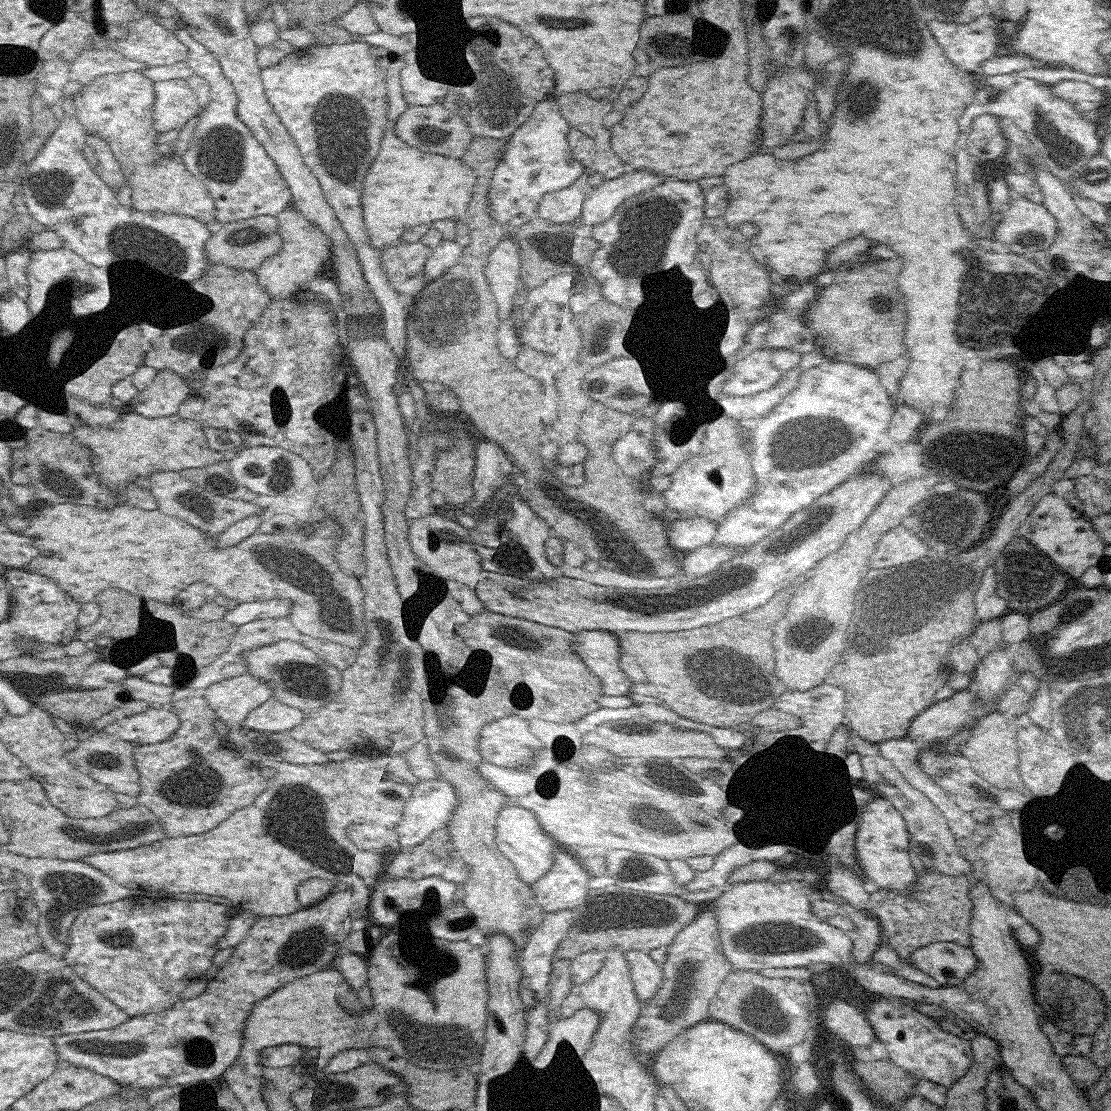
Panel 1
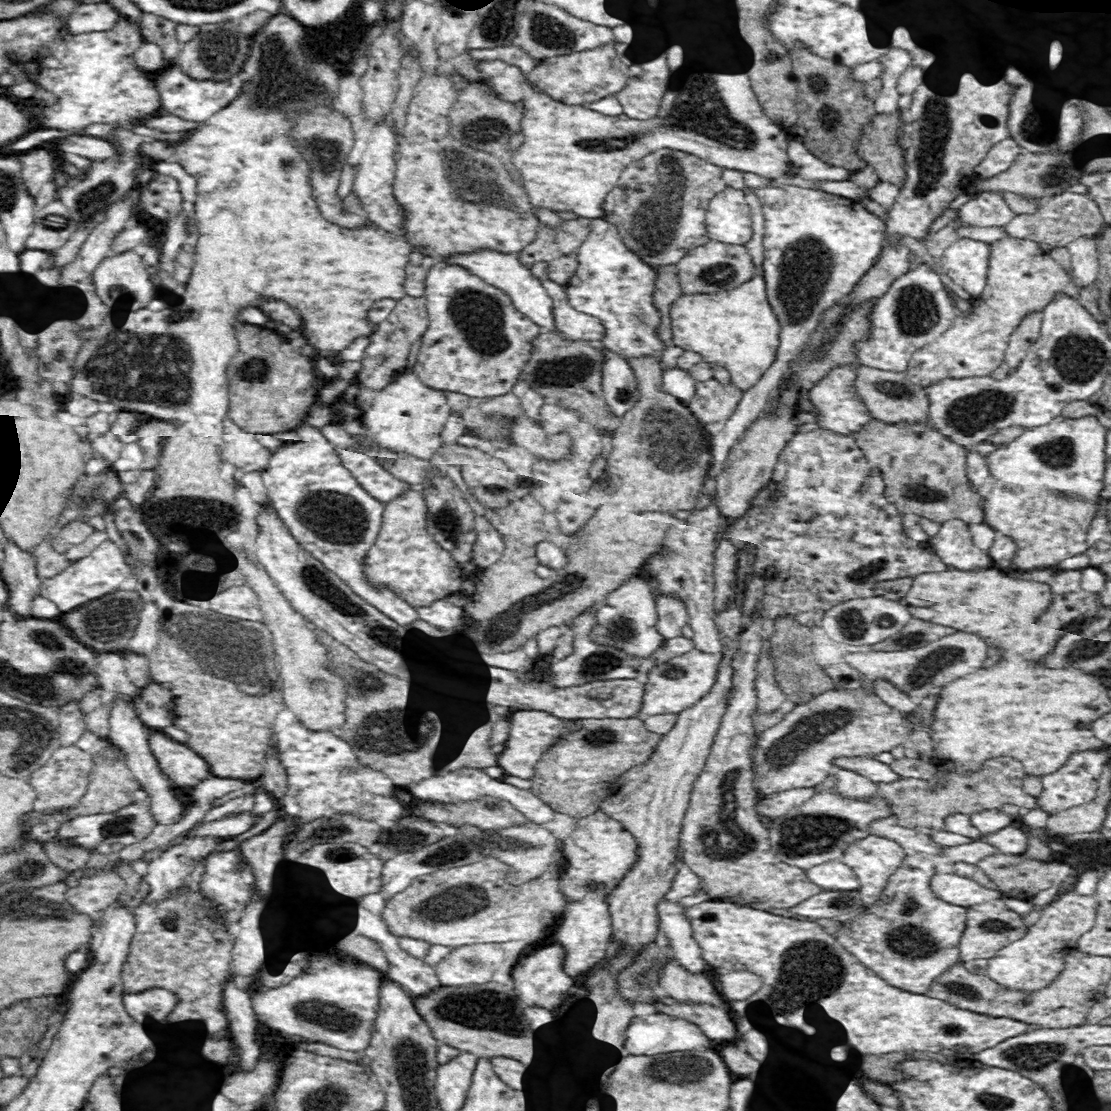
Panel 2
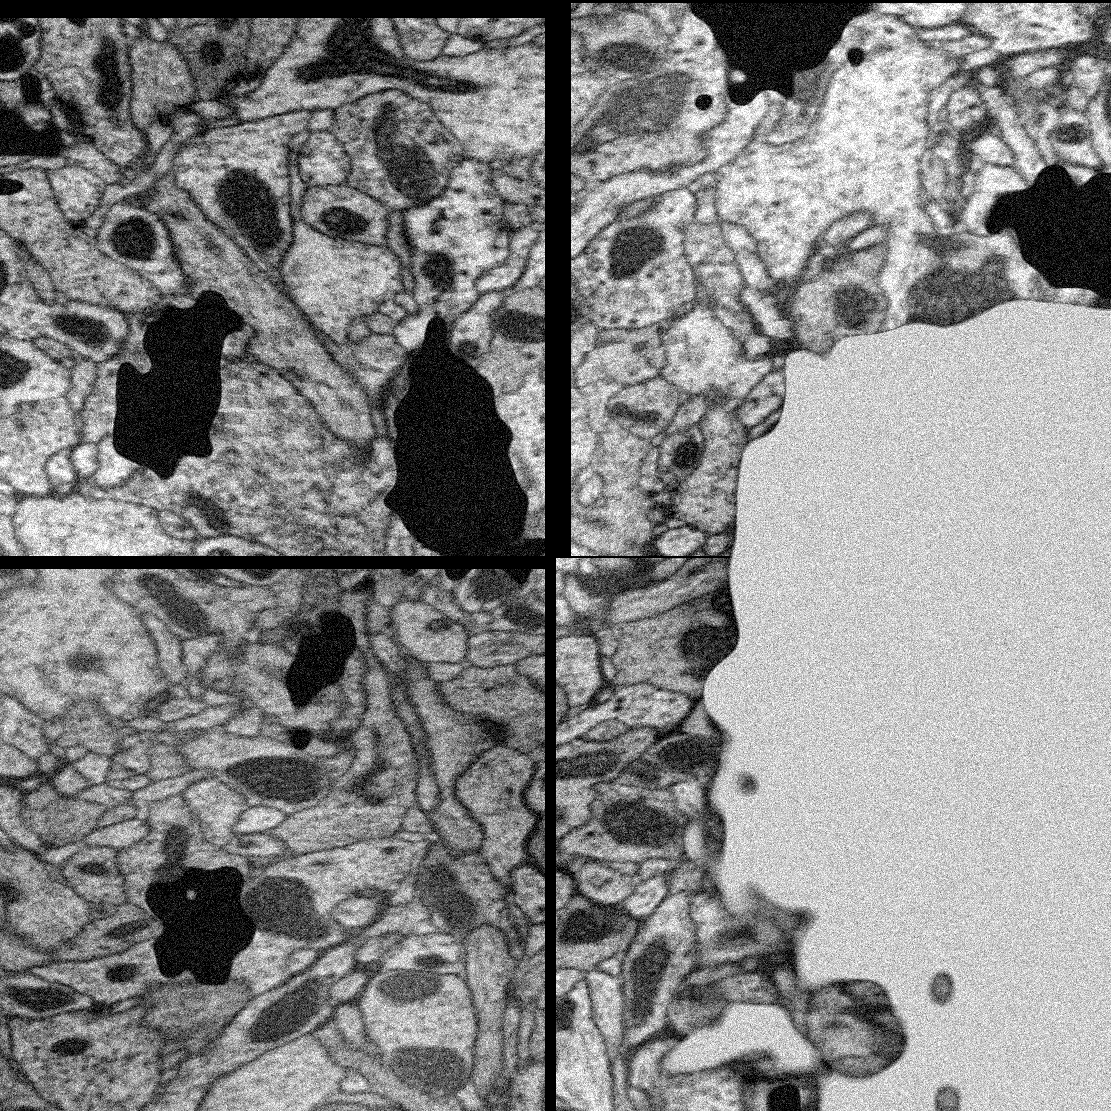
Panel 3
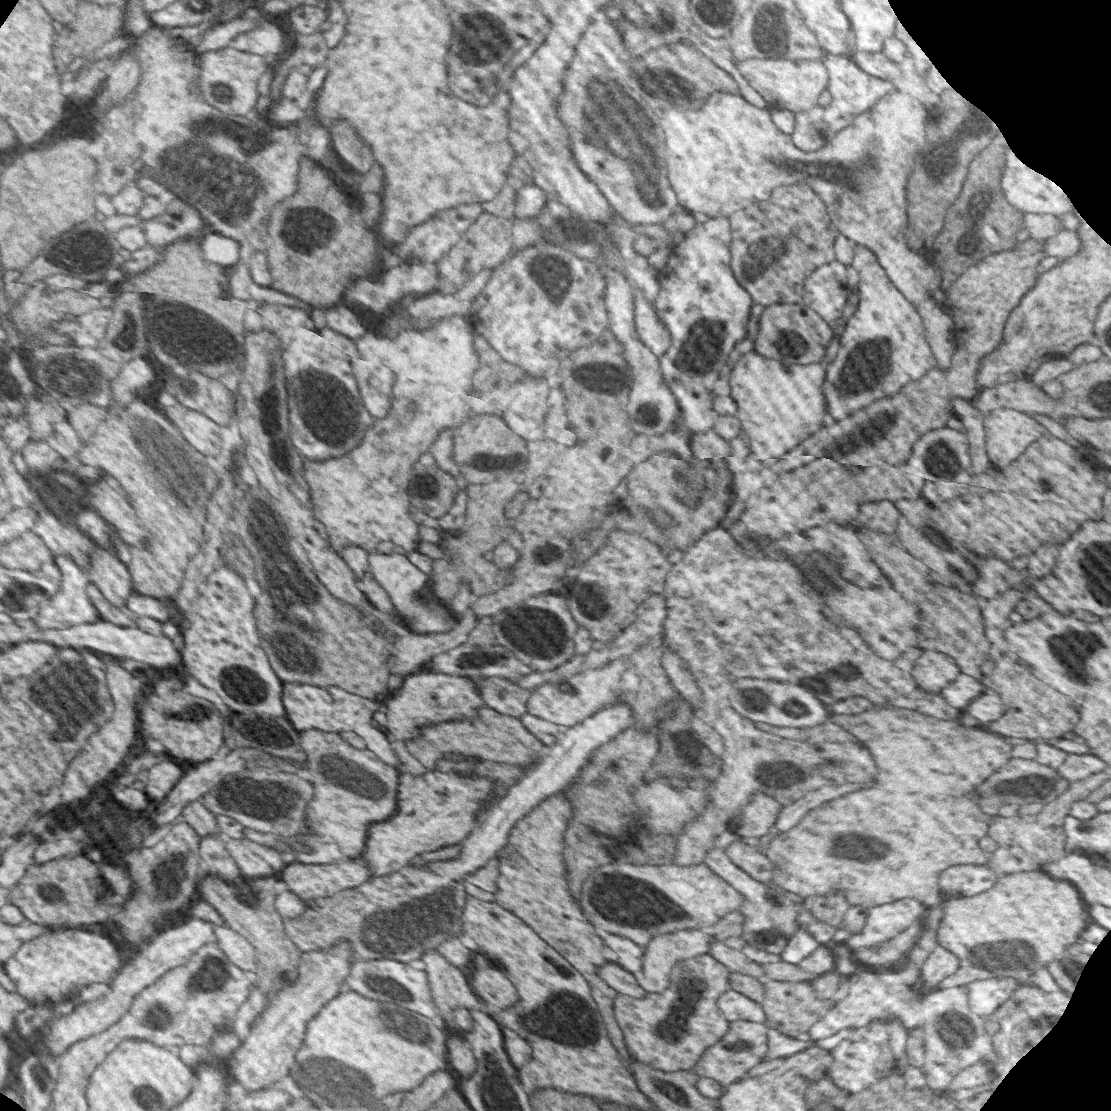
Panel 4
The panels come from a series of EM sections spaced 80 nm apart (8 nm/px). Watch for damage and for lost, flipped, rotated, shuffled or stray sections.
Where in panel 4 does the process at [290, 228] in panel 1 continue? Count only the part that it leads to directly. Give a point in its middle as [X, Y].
[881, 517]

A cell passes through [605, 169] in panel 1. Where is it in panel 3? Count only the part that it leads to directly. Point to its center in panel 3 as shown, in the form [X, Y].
[526, 192]

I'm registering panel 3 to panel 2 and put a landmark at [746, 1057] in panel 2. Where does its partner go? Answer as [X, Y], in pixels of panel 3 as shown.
[347, 980]

